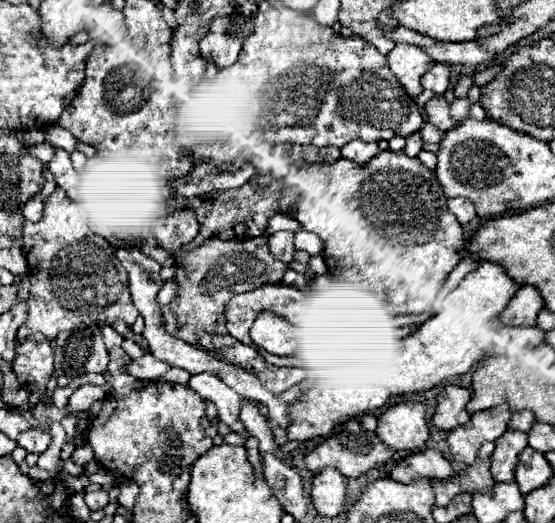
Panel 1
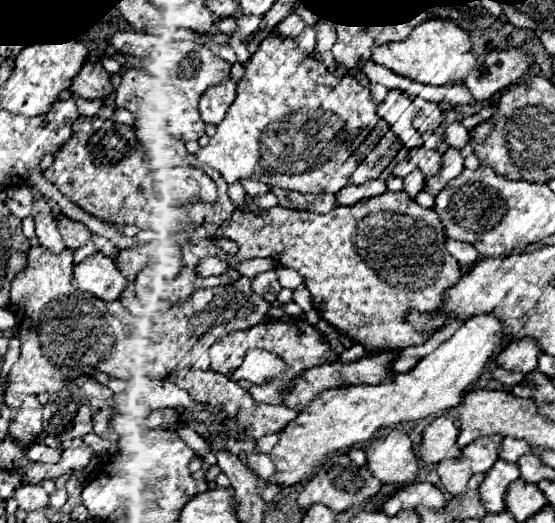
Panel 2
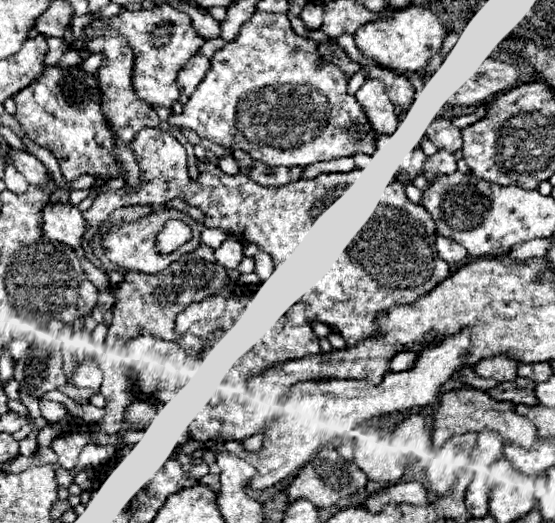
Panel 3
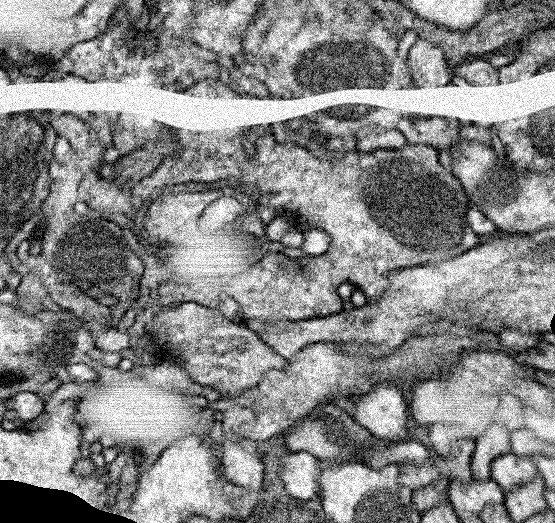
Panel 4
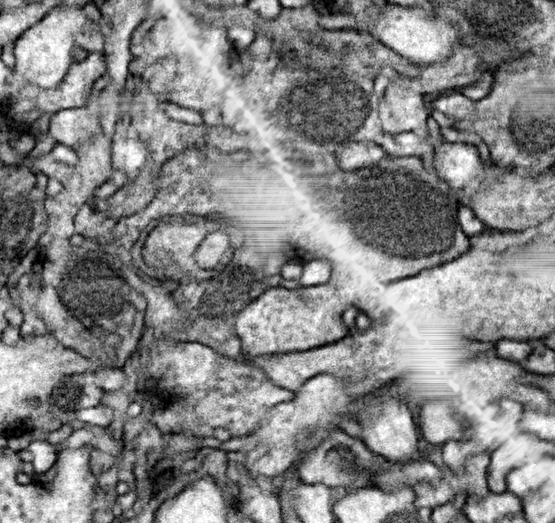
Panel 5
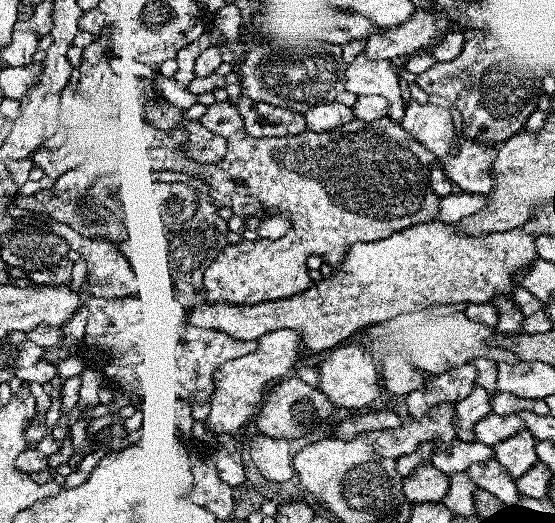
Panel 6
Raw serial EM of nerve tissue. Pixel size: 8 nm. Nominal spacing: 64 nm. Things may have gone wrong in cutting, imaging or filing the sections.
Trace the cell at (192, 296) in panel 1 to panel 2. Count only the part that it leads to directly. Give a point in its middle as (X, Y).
(184, 332)

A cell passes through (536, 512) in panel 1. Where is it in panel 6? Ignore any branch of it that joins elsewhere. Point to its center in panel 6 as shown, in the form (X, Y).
(517, 454)

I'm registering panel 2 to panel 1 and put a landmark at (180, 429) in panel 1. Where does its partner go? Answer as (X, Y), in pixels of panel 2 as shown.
(171, 471)

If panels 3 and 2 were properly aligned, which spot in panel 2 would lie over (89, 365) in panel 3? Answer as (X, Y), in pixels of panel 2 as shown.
(116, 413)

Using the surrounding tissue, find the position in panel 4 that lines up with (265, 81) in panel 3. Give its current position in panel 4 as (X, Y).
(321, 39)

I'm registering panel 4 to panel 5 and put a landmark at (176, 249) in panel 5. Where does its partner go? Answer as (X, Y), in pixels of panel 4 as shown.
(179, 216)

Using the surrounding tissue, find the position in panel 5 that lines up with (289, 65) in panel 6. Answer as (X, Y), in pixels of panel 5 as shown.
(319, 102)

